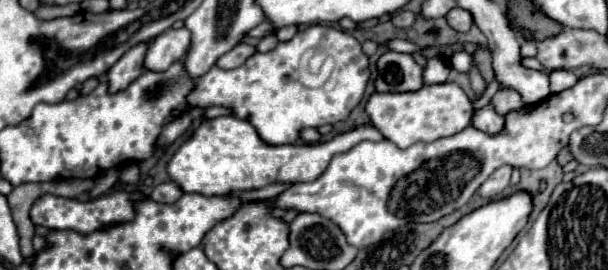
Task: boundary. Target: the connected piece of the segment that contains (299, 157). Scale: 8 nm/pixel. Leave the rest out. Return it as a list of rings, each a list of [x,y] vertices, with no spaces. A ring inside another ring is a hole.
[[[220,116],[204,120],[194,136],[178,148],[168,164],[168,174],[174,182],[180,184],[184,192],[198,192],[204,196],[260,190],[272,182],[312,182],[328,168],[328,162],[336,154],[348,152],[364,140],[384,140],[384,136],[380,134],[380,130],[376,130],[376,126],[360,124],[348,132],[334,136],[328,142],[270,146],[258,136],[256,128],[250,122],[236,116]]]

